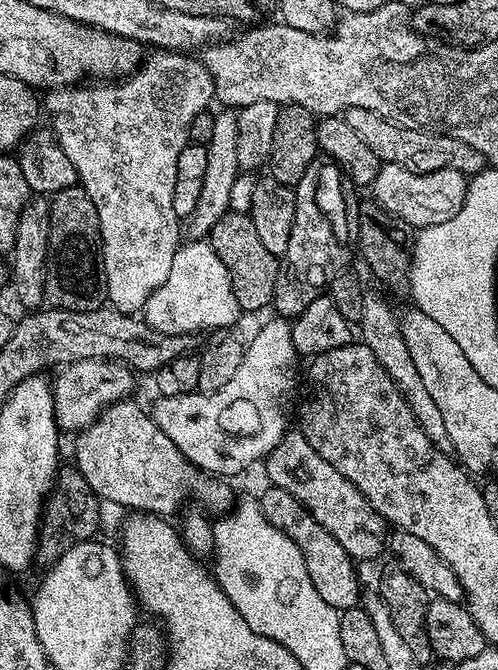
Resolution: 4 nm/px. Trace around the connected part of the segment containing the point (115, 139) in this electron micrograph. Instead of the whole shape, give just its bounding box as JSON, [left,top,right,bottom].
[42,54,214,315]

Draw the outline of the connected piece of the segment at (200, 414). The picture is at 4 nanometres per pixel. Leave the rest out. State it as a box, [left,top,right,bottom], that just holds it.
[150,318,298,474]

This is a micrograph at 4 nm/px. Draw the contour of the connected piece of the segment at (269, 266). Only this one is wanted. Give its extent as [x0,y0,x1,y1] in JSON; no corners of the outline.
[210,212,282,313]

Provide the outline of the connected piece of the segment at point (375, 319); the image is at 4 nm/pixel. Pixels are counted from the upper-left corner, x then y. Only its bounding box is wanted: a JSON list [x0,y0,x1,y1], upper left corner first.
[358,290,452,449]

